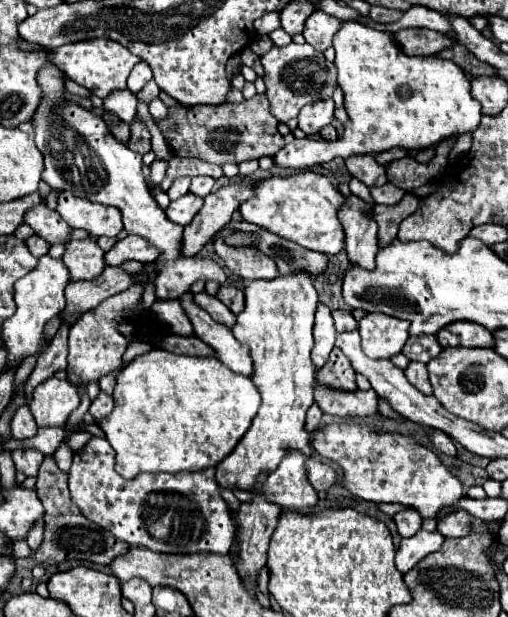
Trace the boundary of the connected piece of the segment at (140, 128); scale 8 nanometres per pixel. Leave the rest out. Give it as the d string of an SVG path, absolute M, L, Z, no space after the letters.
M138 115L132 121L132 135L130 135L130 139L128 139L126 145L132 151L140 153L140 155L146 155L152 149L152 145L150 145L150 131L148 131L146 123Z

